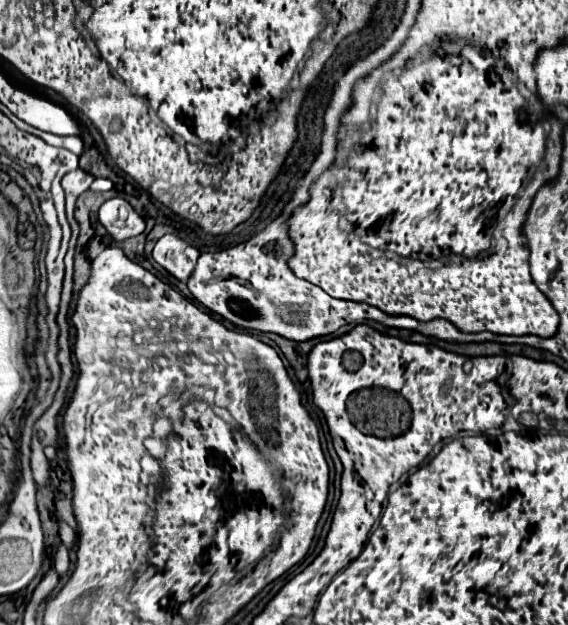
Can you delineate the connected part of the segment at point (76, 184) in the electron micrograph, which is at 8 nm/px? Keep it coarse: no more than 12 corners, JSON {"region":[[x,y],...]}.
{"region":[[72,170],[62,178],[66,216],[72,228],[70,246],[76,246],[78,222],[74,204],[90,188],[94,176]]}

